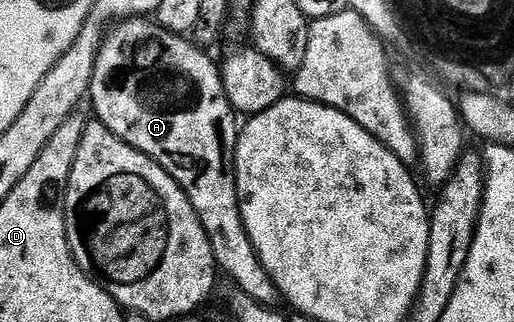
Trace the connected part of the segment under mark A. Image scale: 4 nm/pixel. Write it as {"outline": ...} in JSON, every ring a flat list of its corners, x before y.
{"outline":[[123,18,105,32,102,44,99,45,88,99,94,102,97,122,112,129,116,137,161,165,182,186,182,192,196,209,208,233,219,272,223,276,227,275,237,290,243,291,257,303,274,305,279,302,280,292,264,269,242,220,238,176,234,165,240,119,226,96,219,64,214,64,206,55,209,54,187,36,164,29,153,18]]}

